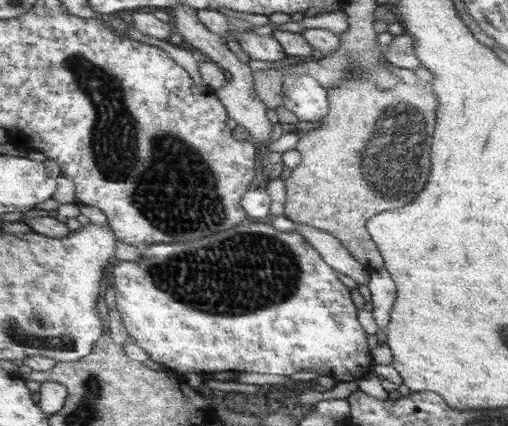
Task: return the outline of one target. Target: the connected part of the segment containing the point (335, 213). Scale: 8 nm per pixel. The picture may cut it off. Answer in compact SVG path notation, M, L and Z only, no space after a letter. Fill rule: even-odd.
M357 68L351 78L343 80L329 91L329 101L331 109L328 116L325 116L321 121L323 126L319 129L312 129L306 132L300 137L297 143L296 149L302 154L302 159L301 163L292 169L292 174L284 180L286 191L284 215L293 222L300 223L300 225L324 230L324 232L338 238L342 242L342 245L348 248L350 254L370 272L385 269L385 258L378 249L377 243L368 234L367 223L374 216L386 210L395 210L404 206L408 207L408 204L412 204L422 194L422 190L426 188L428 178L430 178L430 170L432 170L433 136L437 129L437 110L439 109L438 95L432 89L429 89L429 87L420 87L416 83L412 85L400 84L390 90L382 90L375 82L372 82L363 75L361 68Z

